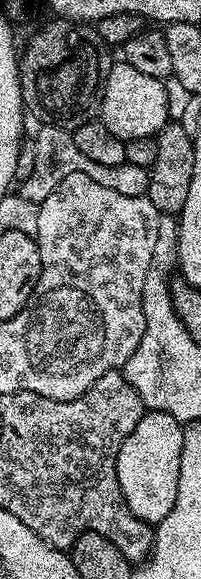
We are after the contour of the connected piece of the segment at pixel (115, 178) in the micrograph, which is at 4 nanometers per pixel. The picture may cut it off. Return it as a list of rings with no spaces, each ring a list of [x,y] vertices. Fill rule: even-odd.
[[[47,125],[41,126],[39,130],[40,132],[36,135],[36,148],[32,151],[32,172],[29,173],[24,188],[19,188],[18,191],[18,194],[26,201],[39,204],[56,188],[57,183],[61,183],[67,175],[75,171],[81,171],[86,177],[98,181],[98,185],[106,185],[106,189],[114,189],[114,193],[122,193],[122,197],[138,197],[148,194],[149,168],[129,163],[113,167],[98,165],[82,157],[82,153],[78,153],[78,145],[74,145],[71,130]]]

